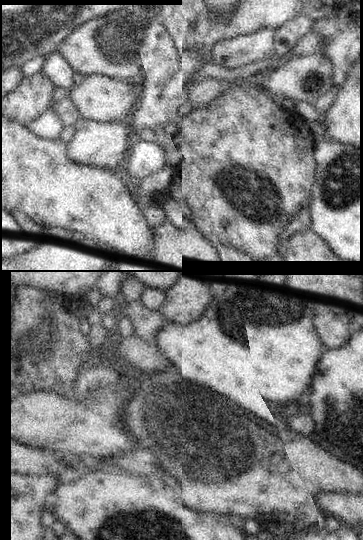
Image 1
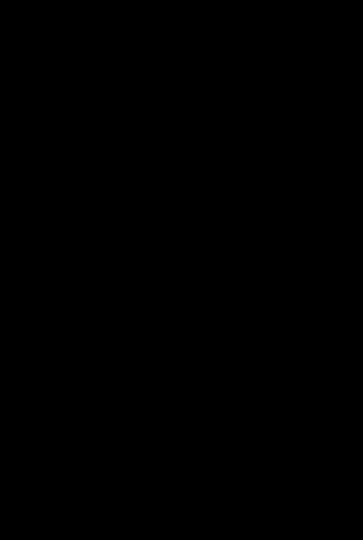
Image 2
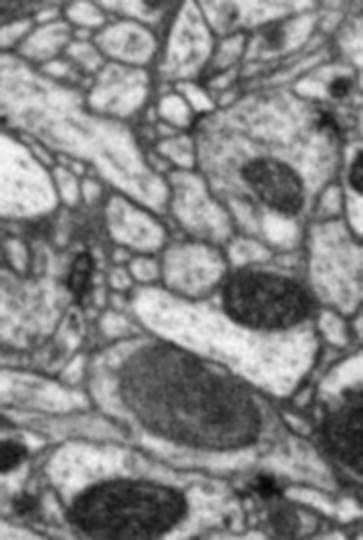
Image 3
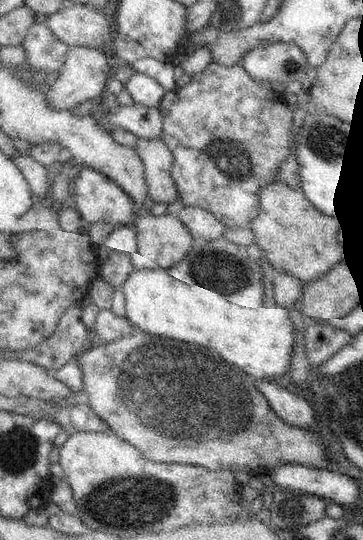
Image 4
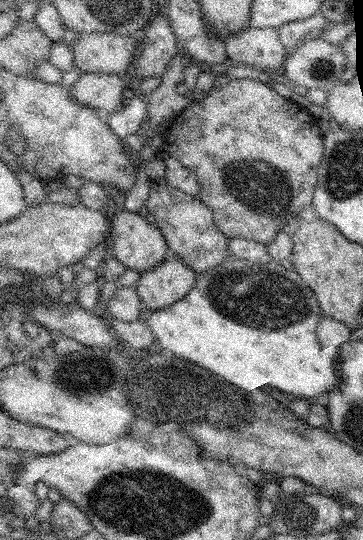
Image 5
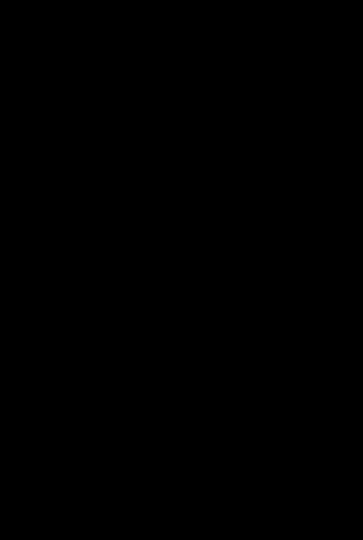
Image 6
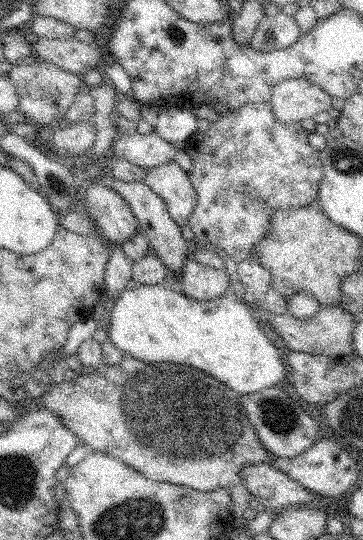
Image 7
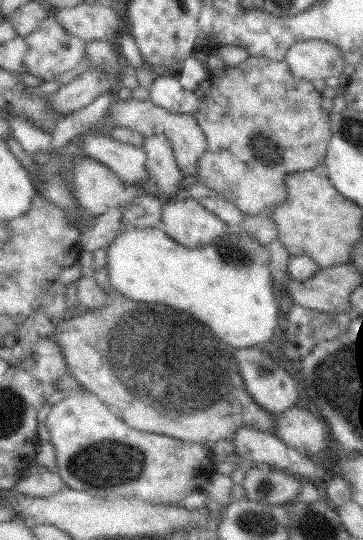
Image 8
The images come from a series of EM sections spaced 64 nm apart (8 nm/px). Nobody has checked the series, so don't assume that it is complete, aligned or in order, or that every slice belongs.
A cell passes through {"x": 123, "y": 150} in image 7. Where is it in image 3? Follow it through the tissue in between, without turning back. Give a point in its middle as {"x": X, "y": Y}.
{"x": 181, "y": 149}

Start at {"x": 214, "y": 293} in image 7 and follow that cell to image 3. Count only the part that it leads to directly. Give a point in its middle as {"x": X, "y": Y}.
{"x": 192, "y": 270}

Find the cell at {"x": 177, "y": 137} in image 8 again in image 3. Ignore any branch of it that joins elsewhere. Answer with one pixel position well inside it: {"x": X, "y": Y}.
{"x": 204, "y": 218}

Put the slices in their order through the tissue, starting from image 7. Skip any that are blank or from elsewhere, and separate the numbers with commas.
7, 8, 4, 3, 1, 5

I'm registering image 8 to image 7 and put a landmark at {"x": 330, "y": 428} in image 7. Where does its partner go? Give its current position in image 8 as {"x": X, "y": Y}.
{"x": 312, "y": 389}

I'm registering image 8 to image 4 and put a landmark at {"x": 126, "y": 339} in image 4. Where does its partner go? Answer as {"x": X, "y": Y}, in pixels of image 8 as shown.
{"x": 112, "y": 302}

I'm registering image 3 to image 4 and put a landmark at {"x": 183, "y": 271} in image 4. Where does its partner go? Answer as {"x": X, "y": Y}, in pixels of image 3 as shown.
{"x": 223, "y": 301}

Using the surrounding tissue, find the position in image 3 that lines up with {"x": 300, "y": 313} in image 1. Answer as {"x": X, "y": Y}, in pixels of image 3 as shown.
{"x": 312, "y": 319}

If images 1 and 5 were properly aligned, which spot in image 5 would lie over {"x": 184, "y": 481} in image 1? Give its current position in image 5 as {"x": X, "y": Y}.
{"x": 192, "y": 439}

